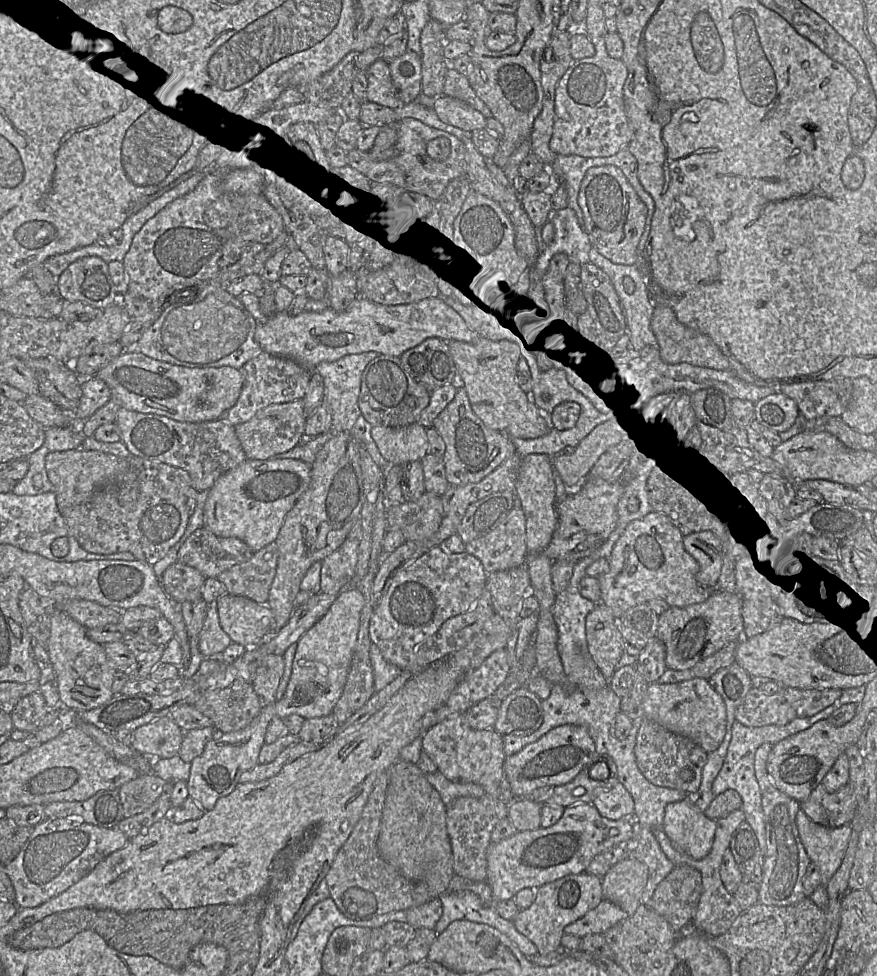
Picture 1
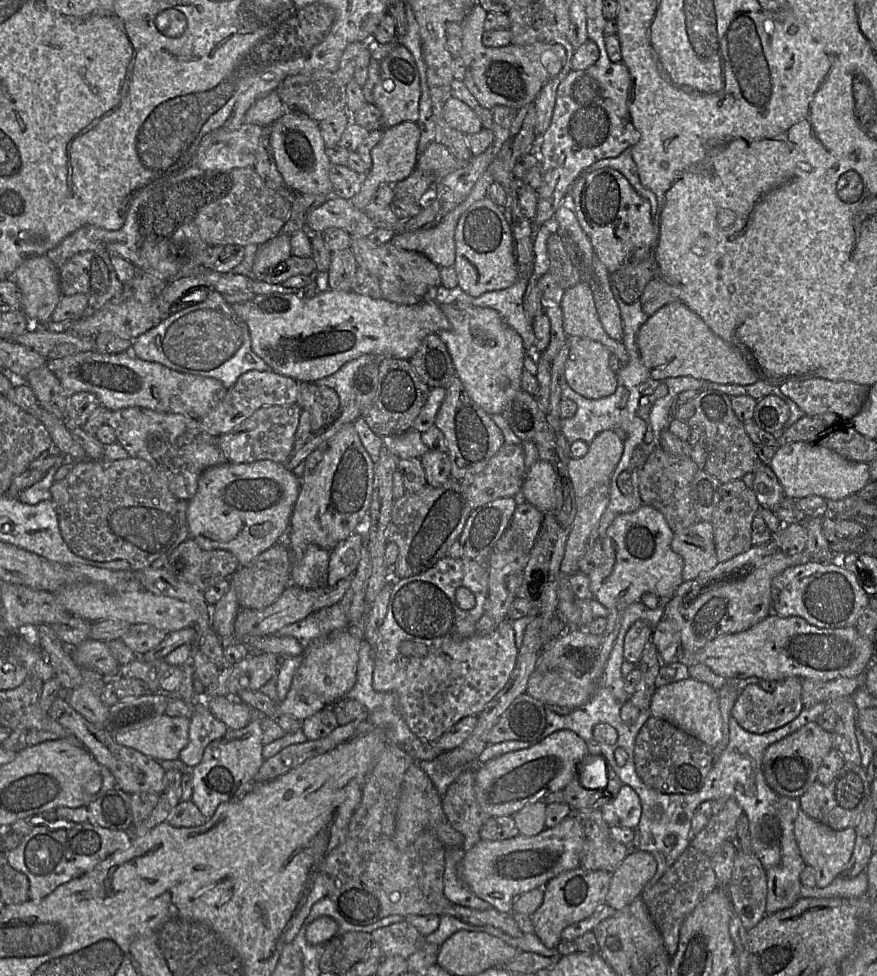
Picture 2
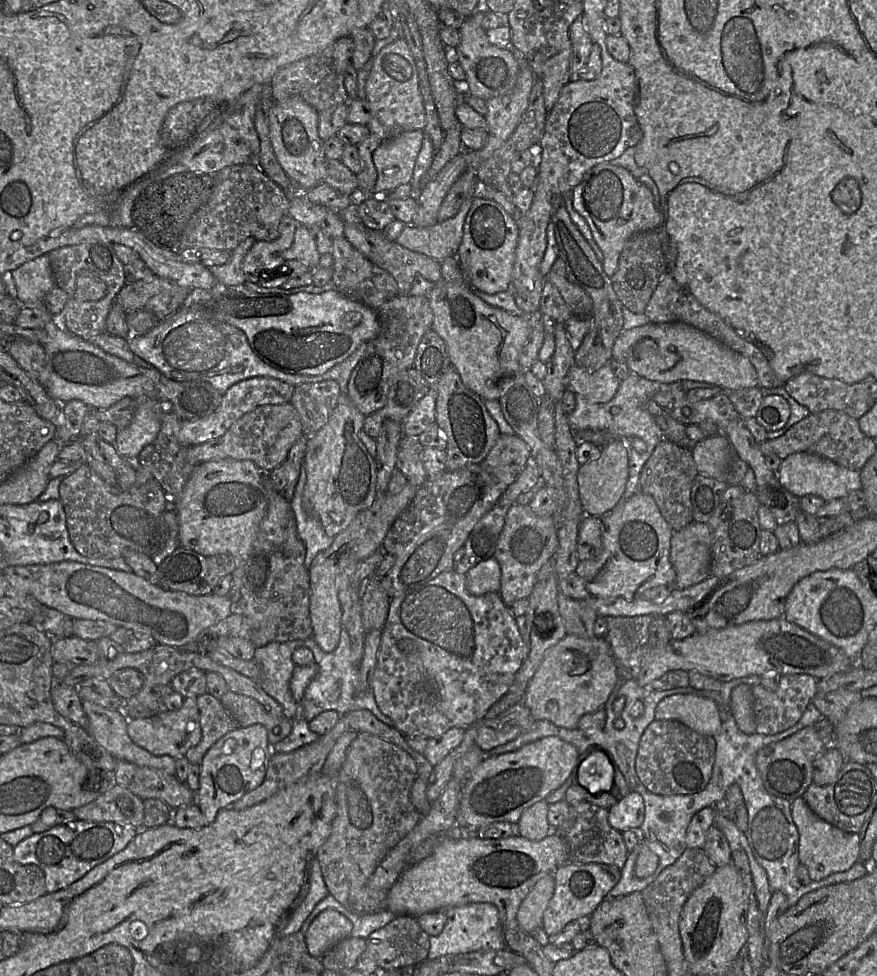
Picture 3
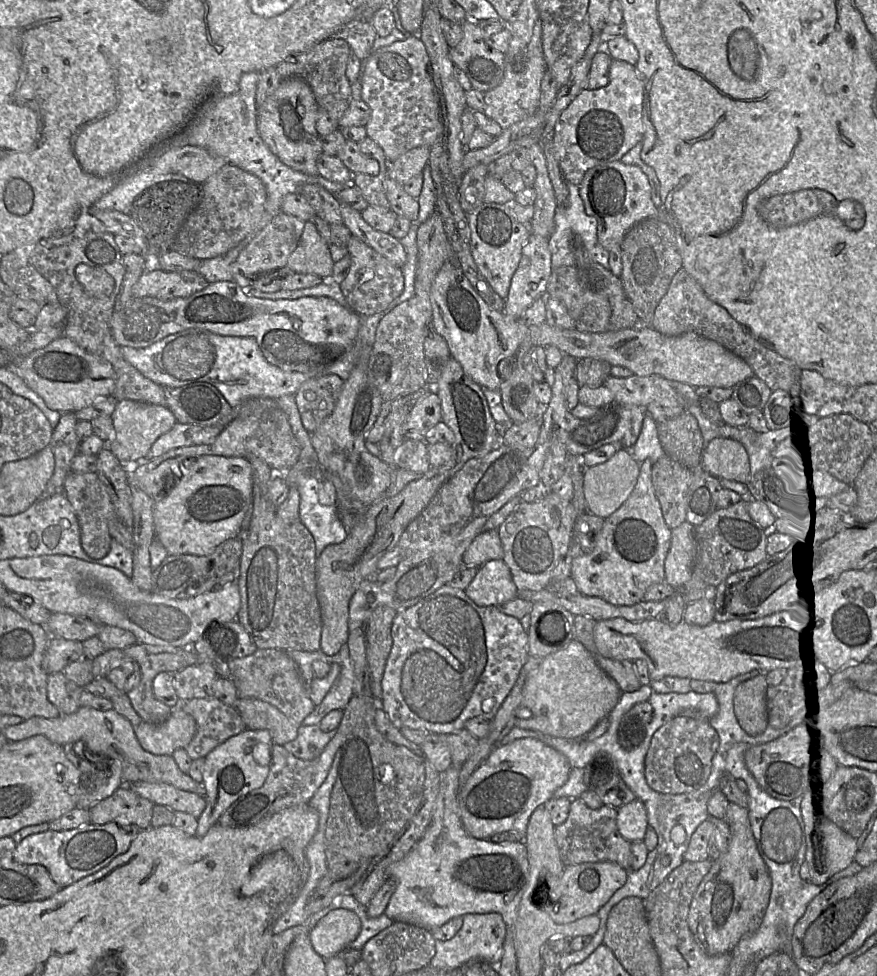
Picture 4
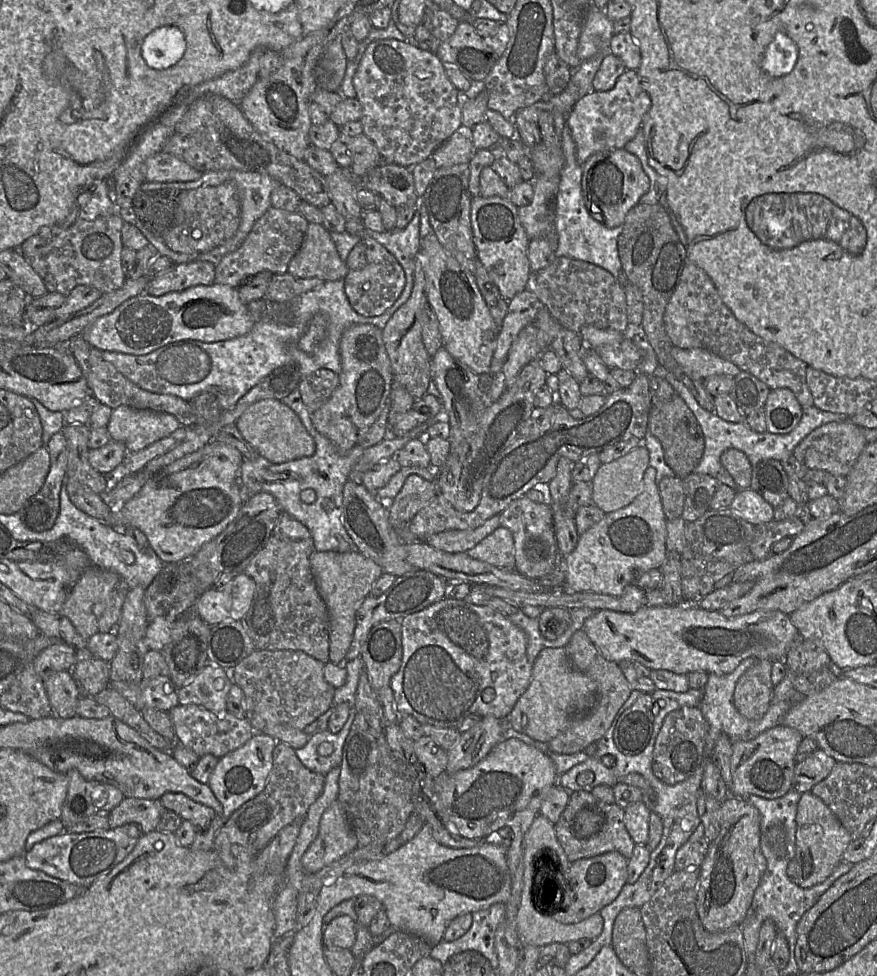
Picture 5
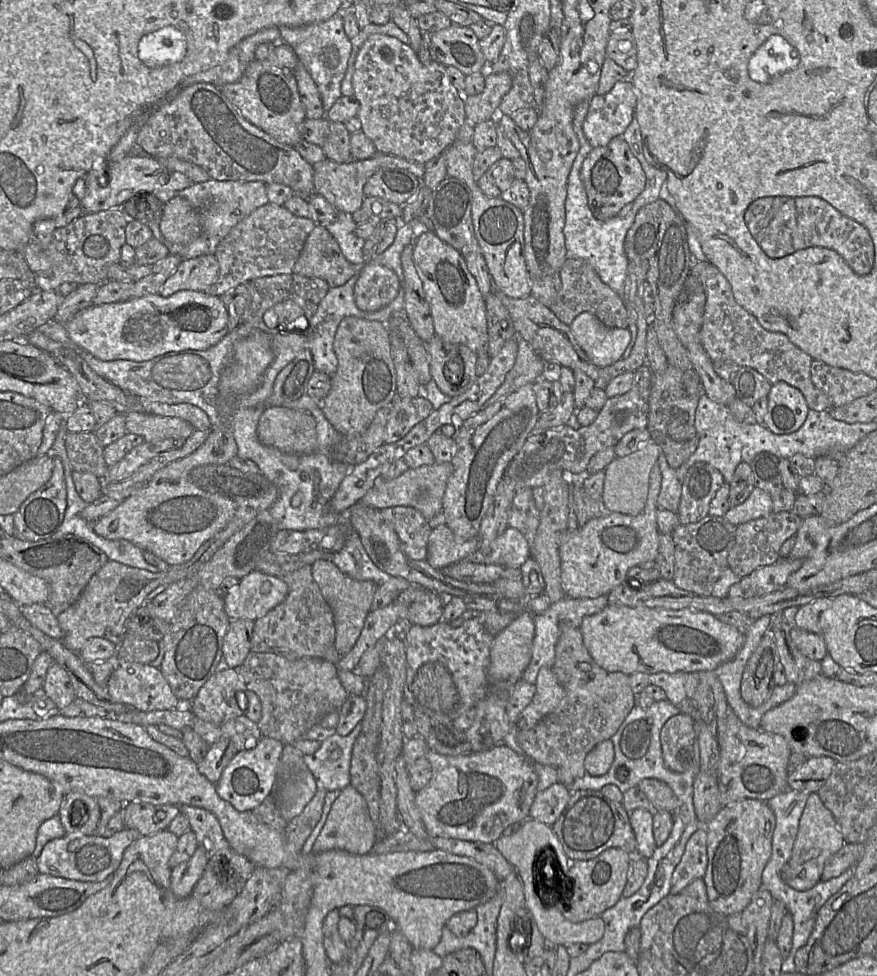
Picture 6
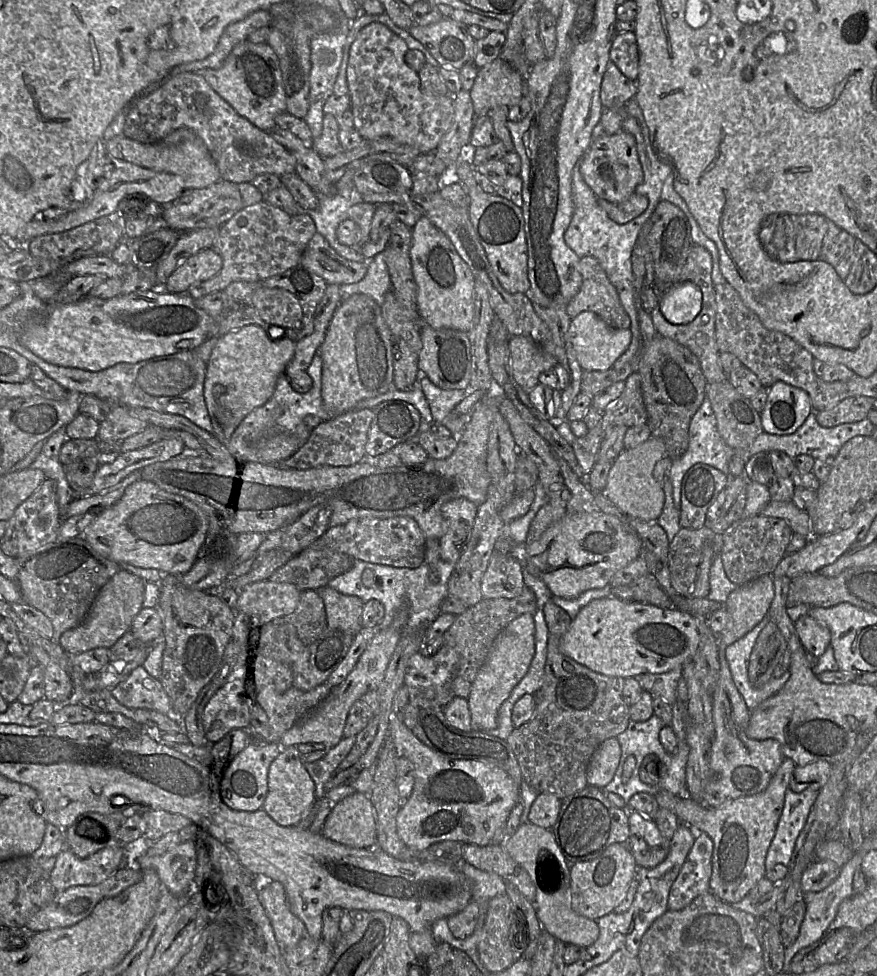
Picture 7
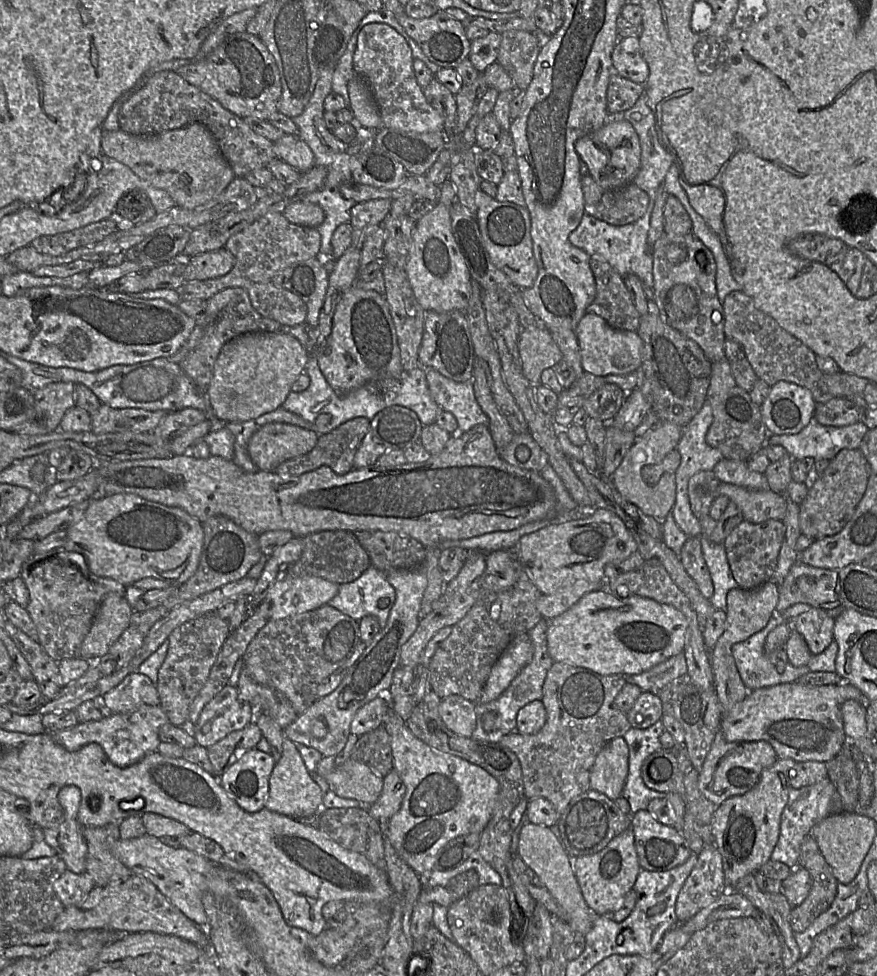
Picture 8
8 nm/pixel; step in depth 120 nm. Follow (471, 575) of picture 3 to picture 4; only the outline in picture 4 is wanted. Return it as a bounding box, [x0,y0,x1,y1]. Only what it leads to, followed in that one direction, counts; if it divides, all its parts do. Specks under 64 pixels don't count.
[465,559,518,606]

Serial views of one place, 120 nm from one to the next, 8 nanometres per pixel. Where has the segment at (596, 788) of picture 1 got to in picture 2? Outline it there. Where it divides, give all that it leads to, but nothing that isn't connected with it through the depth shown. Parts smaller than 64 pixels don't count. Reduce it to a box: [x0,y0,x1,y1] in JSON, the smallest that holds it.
[562,764,623,811]

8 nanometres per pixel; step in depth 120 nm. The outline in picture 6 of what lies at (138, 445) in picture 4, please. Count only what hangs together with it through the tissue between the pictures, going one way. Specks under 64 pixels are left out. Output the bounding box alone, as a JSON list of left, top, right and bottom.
[125,412,194,441]

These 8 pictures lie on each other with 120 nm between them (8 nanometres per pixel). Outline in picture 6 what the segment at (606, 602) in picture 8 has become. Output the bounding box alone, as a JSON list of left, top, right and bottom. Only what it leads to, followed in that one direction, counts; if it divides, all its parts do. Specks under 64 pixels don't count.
[580,604,744,675]

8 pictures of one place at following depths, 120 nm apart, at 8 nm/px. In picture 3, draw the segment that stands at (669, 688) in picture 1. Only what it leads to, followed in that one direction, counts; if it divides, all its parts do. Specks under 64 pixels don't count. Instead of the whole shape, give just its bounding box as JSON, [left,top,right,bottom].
[655,693,722,737]

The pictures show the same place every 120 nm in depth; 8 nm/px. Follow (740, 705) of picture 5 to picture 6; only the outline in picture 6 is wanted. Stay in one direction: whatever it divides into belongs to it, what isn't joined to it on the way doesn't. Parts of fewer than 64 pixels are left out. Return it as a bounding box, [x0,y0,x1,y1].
[741,631,779,707]

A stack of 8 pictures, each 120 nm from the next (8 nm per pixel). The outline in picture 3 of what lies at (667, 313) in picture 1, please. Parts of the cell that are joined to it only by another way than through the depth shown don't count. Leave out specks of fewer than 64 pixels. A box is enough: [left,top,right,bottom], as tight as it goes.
[612,322,759,390]

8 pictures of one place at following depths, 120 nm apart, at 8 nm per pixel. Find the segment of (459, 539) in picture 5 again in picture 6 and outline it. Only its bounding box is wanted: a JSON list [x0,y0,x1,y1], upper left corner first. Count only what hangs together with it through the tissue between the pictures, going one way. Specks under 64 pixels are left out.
[427,523,479,569]

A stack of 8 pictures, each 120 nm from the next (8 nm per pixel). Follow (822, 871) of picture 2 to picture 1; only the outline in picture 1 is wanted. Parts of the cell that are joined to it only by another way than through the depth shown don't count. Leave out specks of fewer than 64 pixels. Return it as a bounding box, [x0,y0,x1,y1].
[796,809,852,885]

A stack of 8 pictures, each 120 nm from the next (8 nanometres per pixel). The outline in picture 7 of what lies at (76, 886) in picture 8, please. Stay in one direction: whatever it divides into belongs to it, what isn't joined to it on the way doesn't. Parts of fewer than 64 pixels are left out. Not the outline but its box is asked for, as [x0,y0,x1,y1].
[50,846,125,892]

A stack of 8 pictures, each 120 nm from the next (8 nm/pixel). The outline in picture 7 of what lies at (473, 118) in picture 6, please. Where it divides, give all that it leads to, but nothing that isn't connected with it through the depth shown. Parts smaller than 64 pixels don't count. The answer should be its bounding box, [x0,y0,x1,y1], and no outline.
[470,57,525,116]

